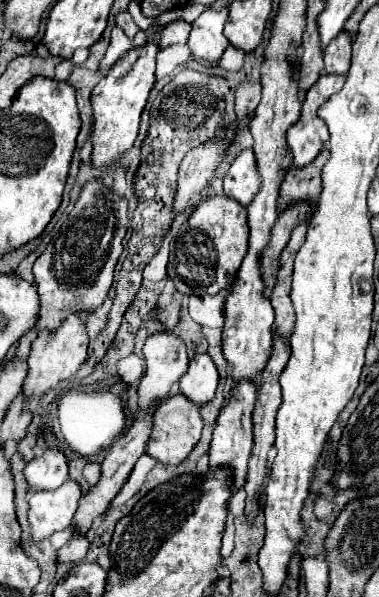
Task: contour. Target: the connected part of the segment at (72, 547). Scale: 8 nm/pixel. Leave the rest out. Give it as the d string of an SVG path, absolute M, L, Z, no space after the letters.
M74 535L62 549L58 549L56 553L56 561L58 563L72 563L72 561L82 561L88 553L88 539L86 535Z

